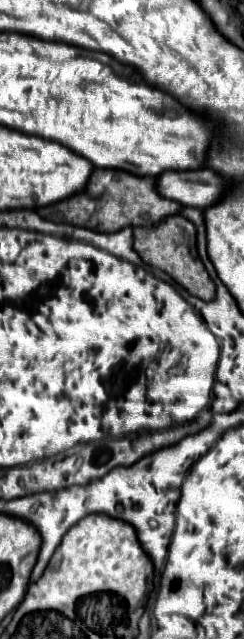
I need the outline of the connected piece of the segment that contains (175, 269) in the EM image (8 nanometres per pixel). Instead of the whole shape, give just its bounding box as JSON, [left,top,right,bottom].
[134,215,216,301]

